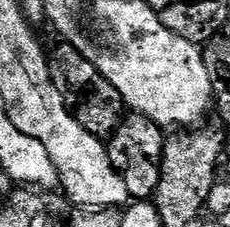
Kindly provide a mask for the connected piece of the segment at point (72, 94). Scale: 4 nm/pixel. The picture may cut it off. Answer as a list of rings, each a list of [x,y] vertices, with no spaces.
[[[58,42],[48,59],[52,82],[56,90],[60,90],[60,98],[64,98],[76,122],[80,122],[80,126],[84,126],[84,130],[88,130],[88,134],[92,134],[97,140],[109,141],[124,119],[120,90],[116,90],[112,82],[108,82],[108,78],[104,78],[104,74],[100,74],[100,70],[96,70],[96,66],[92,66],[92,62],[88,62],[88,58],[84,58],[84,54],[76,50],[74,44]]]

